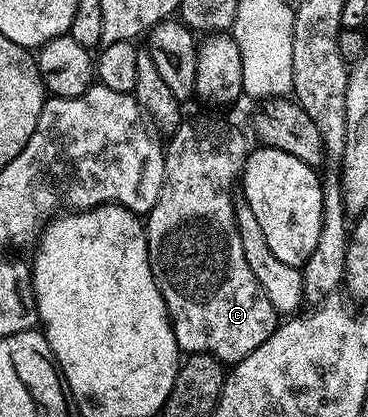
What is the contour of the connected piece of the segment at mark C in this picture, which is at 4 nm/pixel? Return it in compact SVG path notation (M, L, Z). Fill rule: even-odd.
M214 117L183 120L169 141L170 146L167 144L164 149L166 177L162 190L144 221L152 275L170 312L179 350L186 355L207 353L221 363L237 363L256 351L280 324L280 314L274 310L256 275L252 275L248 259L244 259L238 227L232 227L234 209L228 209L228 199L232 196L228 181L241 174L248 144L236 130ZM208 255L224 255L226 259L222 263L210 263Z

